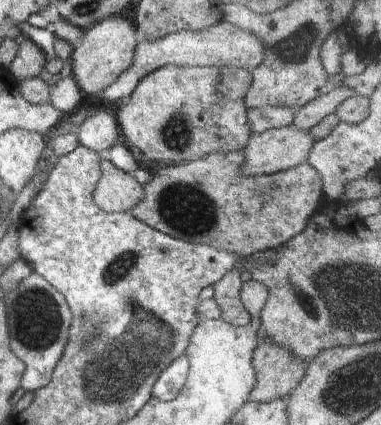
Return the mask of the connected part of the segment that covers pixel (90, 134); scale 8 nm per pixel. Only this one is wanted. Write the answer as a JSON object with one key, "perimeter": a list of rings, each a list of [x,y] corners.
{"perimeter":[[[104,108],[88,117],[75,131],[82,145],[99,154],[112,148],[120,137],[117,119]]]}

